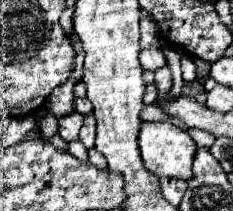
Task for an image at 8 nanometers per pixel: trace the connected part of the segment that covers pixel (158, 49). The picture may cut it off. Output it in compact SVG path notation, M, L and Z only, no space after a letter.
M154 42L146 48L140 50L140 64L144 70L158 70L162 66L166 66L166 56L162 52L162 44L160 42Z

